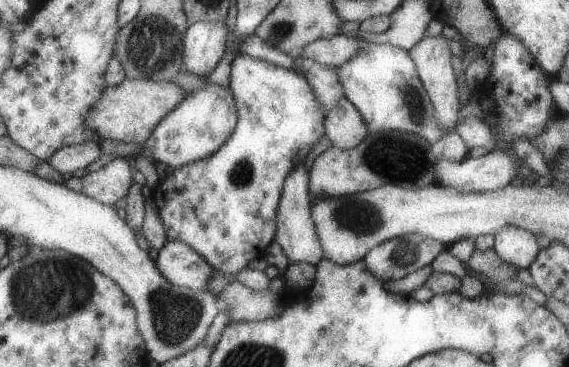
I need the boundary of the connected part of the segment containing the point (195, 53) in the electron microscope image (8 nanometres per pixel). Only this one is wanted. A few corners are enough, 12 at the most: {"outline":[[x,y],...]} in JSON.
{"outline":[[224,21],[191,25],[187,70],[208,79],[226,49]]}

